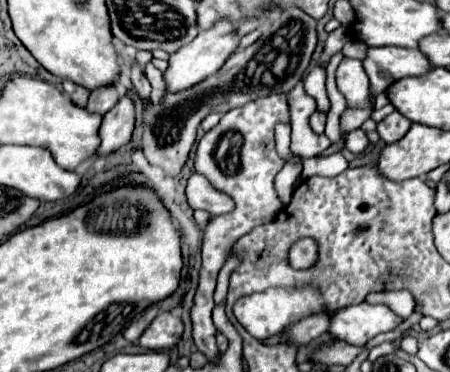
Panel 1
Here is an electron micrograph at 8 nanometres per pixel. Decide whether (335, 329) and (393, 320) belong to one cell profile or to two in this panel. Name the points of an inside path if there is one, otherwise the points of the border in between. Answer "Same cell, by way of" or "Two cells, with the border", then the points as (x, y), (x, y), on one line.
Same cell, by way of (364, 326)

